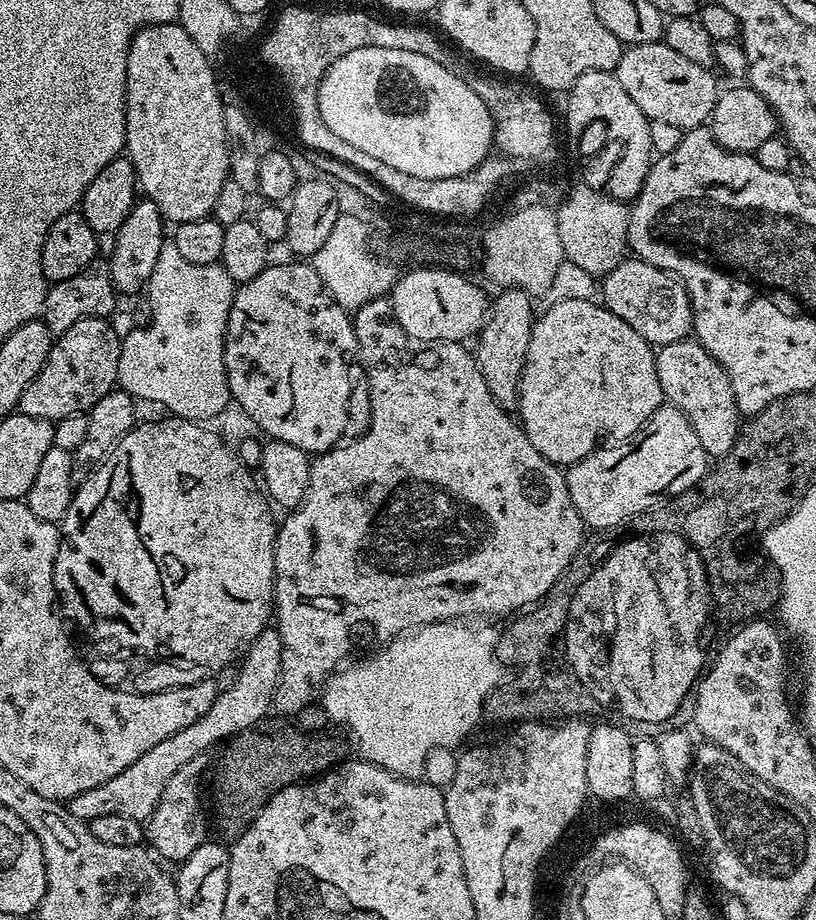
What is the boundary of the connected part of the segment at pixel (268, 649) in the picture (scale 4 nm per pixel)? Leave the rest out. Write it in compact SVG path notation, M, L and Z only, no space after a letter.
M275 626L264 628L262 634L258 634L258 638L254 638L254 642L244 653L242 663L239 665L237 680L229 688L217 691L214 706L210 706L210 710L206 710L206 714L202 714L202 718L198 718L198 722L190 722L190 726L186 726L186 730L178 730L178 734L170 734L170 738L158 742L158 746L152 747L151 750L146 750L146 754L142 754L142 758L138 758L138 762L126 766L126 770L122 770L122 774L114 774L114 778L110 778L110 782L102 782L102 786L94 786L91 790L86 790L86 794L74 794L74 798L66 801L68 812L74 818L85 822L105 816L105 814L122 814L125 818L134 818L141 822L149 820L162 798L162 790L166 790L166 782L170 782L170 778L174 778L174 774L178 774L178 770L182 770L182 766L186 766L186 762L204 756L207 753L207 748L212 748L215 744L223 745L238 733L245 732L247 728L253 728L269 715L268 707L274 704L274 697L278 692L281 662L280 629Z

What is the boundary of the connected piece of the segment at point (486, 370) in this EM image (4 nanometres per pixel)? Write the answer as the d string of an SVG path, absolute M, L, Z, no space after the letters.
M505 288L497 293L496 300L494 296L491 301L484 326L475 337L474 355L482 378L486 378L490 394L494 394L503 408L512 410L517 407L520 398L520 379L524 373L526 350L530 350L534 300L517 288Z

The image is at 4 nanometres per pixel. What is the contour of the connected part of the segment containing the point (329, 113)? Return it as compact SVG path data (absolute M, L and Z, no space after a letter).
M366 46L342 54L324 71L316 101L322 122L338 138L406 174L414 174L414 178L441 180L465 175L483 163L494 148L493 118L482 98L457 71L434 62L434 58L410 54L410 50Z

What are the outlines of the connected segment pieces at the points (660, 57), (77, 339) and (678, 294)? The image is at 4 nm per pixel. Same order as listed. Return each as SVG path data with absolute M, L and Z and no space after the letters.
M663 42L633 44L620 54L615 76L622 82L622 90L630 94L634 106L646 114L648 121L667 122L685 130L707 125L712 119L718 87L709 69L690 62L683 54L670 50Z
M99 316L82 318L82 322L74 322L70 330L59 333L52 341L52 349L34 382L26 386L26 394L22 394L19 411L25 412L30 418L58 421L75 412L87 413L106 393L117 387L116 375L118 374L118 354L120 353L121 333L115 332L108 325L107 319Z
M625 258L621 264L614 266L614 270L610 270L603 276L602 284L604 284L603 307L618 314L618 318L622 318L622 322L626 322L626 326L636 331L647 344L659 346L687 340L693 335L692 304L688 301L688 292L671 272L665 272L658 266L650 266L650 262L639 258Z

